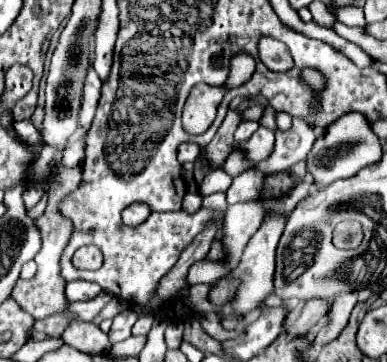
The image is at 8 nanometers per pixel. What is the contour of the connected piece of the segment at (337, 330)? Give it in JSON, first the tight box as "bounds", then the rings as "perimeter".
{"bounds":[312,291,358,345],"perimeter":[[[352,291],[352,293],[338,295],[332,301],[332,307],[330,307],[330,313],[328,313],[328,323],[318,329],[316,337],[312,339],[312,345],[316,345],[316,343],[326,345],[326,343],[334,341],[342,333],[342,329],[346,327],[346,323],[350,319],[350,313],[352,313],[352,309],[356,305],[356,297],[358,297],[358,293]]]}

